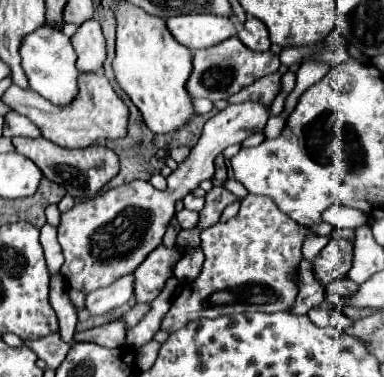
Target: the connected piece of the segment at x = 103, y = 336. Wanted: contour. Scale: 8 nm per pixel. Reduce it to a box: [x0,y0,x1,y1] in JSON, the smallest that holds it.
[75,318,127,346]

